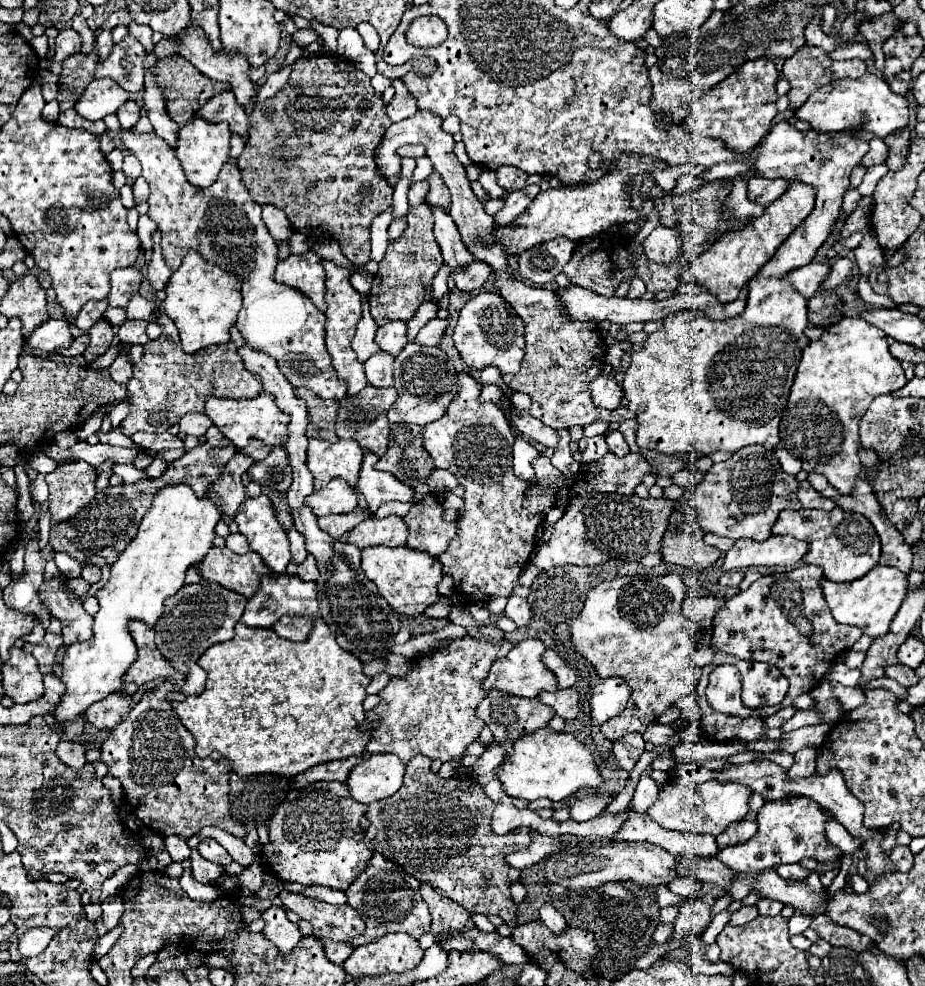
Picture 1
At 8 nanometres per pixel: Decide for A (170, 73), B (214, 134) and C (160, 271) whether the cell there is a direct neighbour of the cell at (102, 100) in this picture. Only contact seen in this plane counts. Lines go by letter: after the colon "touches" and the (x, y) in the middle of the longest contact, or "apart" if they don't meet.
A: apart
B: apart
C: apart

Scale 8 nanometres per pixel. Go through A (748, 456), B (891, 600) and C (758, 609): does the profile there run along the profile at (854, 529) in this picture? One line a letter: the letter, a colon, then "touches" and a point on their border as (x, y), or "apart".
A: touches (778, 516)
B: touches (849, 581)
C: touches (815, 566)

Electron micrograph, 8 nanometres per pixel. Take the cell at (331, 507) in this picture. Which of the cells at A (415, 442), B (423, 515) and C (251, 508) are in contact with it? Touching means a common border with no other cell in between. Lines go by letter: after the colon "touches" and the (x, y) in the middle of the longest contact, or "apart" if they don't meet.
A: apart
B: apart
C: apart

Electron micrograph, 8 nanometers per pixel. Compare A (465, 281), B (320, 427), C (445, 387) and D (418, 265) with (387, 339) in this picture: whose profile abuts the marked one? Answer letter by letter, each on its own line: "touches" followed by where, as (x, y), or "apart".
A: apart
B: apart
C: touches (403, 349)
D: touches (392, 319)

